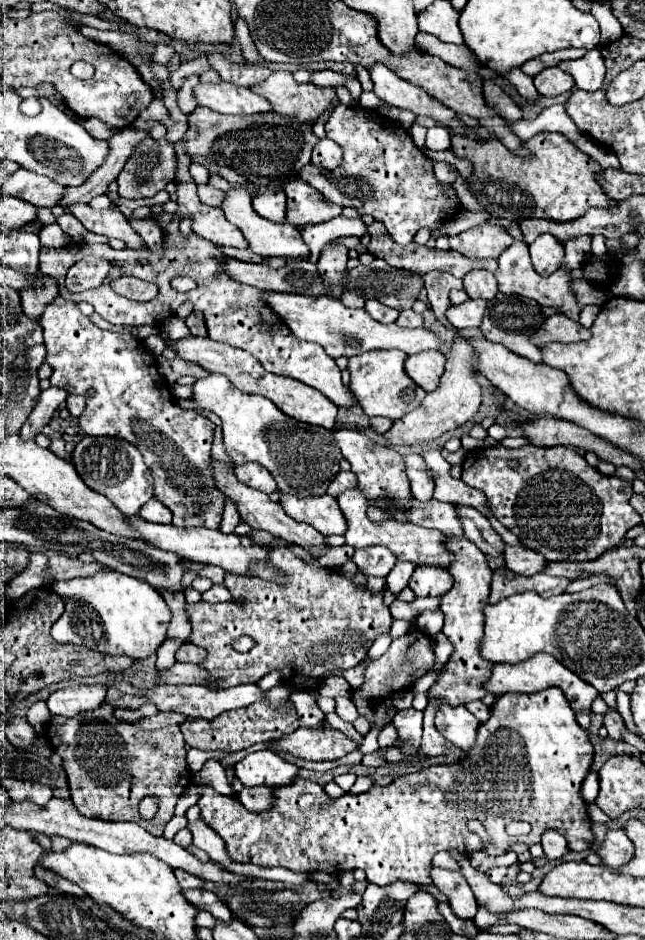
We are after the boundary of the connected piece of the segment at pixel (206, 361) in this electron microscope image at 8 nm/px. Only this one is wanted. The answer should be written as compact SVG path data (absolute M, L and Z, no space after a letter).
M185 337L185 339L179 339L179 341L165 339L165 343L175 349L177 357L183 357L185 361L197 363L203 369L207 369L209 373L225 375L243 393L261 395L261 397L271 399L277 405L279 411L283 411L285 415L293 417L297 421L303 421L303 423L309 423L309 425L321 425L325 429L333 429L333 425L335 425L337 405L331 403L323 393L319 393L317 389L313 389L313 387L309 387L309 385L305 385L305 383L301 383L297 379L281 377L281 375L265 371L263 365L243 349L231 347L227 343L211 341L209 337Z

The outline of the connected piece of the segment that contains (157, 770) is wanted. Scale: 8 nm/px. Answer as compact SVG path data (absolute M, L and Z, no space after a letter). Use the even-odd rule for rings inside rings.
M103 703L77 717L51 717L49 739L63 757L63 769L69 777L71 801L85 817L103 821L133 821L151 835L161 837L167 821L183 791L191 785L191 773L185 763L185 741L179 725L161 731L139 731L133 723L113 717L115 705ZM145 795L157 795L159 811L155 819L145 821L139 815L139 801Z

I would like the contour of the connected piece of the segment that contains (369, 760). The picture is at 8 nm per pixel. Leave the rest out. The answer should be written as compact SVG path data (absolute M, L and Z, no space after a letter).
M380 748L378 751L365 755L361 763L367 767L374 768L385 766L387 763L383 757L385 750L385 748Z

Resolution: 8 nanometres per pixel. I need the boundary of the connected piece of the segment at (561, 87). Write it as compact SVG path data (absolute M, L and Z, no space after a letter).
M559 67L543 69L533 79L535 79L537 91L543 97L557 97L557 95L563 95L563 93L567 93L567 91L571 91L575 87L575 79L569 73L561 71Z

